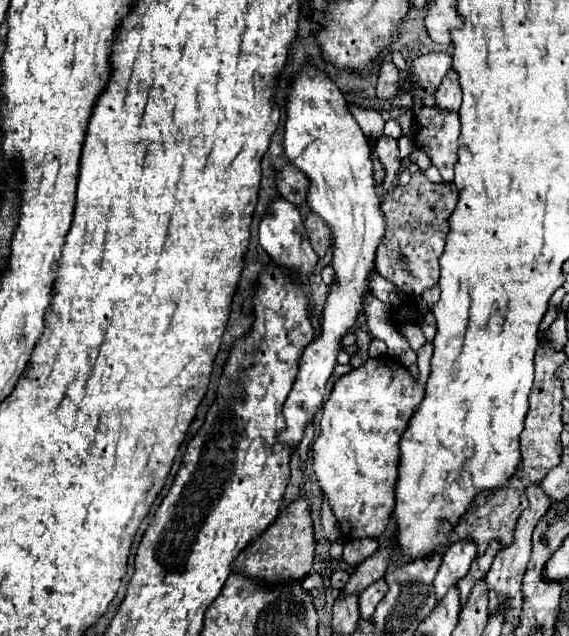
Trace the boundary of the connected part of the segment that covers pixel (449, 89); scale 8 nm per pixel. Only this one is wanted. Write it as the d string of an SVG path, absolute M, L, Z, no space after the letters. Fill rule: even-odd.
M450 70L444 76L434 98L436 98L436 108L440 108L440 110L454 110L456 112L460 108L462 90L460 90L460 84L458 84L458 74L454 70Z

